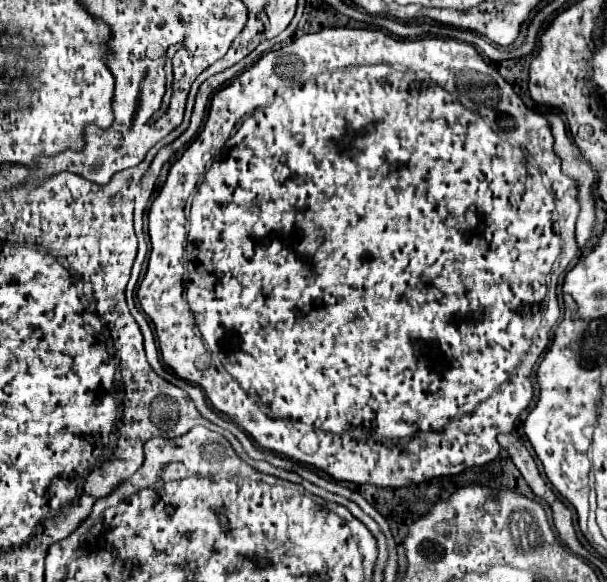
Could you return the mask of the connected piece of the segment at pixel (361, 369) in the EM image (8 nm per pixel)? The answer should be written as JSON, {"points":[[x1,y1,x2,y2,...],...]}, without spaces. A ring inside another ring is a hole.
{"points":[[326,28,326,30,320,30,316,34,304,34,298,40,294,40,292,44,282,46,278,50,266,52,256,64,252,64,248,70,244,70,240,76,236,76,226,88,222,88,214,94,202,132,192,140,192,144,186,148,186,152,172,164,162,190,158,192,158,196,154,198,154,202,148,210,148,234,150,234,152,250,150,250,147,272,140,288,138,288,138,300,140,300,142,310,150,316,150,320,156,326,156,336,158,336,158,344,160,344,160,352,162,352,164,362,182,380,200,386,204,390,206,398,210,400,210,404,218,412,226,414,234,424,238,424,260,448,276,452,276,454,286,456,290,460,296,460,300,464,308,464,316,470,326,472,328,476,332,476,334,480,340,480,340,482,400,488,400,486,418,484,418,482,438,478,438,476,460,474,472,466,484,466,500,454,500,446,498,446,496,436,500,432,514,430,516,418,520,416,522,410,526,410,530,406,530,402,534,398,534,388,532,388,534,364,548,350,553,328,555,328,560,316,556,294,560,276,565,274,570,260,578,252,576,240,574,240,574,224,576,224,579,212,576,180,568,178,560,168,560,160,558,160,558,154,554,152,554,136,550,132,548,120,544,116,532,112,530,108,526,108,526,104,512,90,512,86,490,64,484,62,484,58,476,52,476,48,472,44,458,42,452,38,434,38,434,36,424,36,424,38,416,38,416,40,396,38,396,36,386,34,382,30,370,30,370,28],[194,190,196,190,196,196,192,202,192,220,190,220,190,230,186,236,184,204],[185,240,190,242,190,248,192,248,192,252,186,250,186,262,184,262]]}

